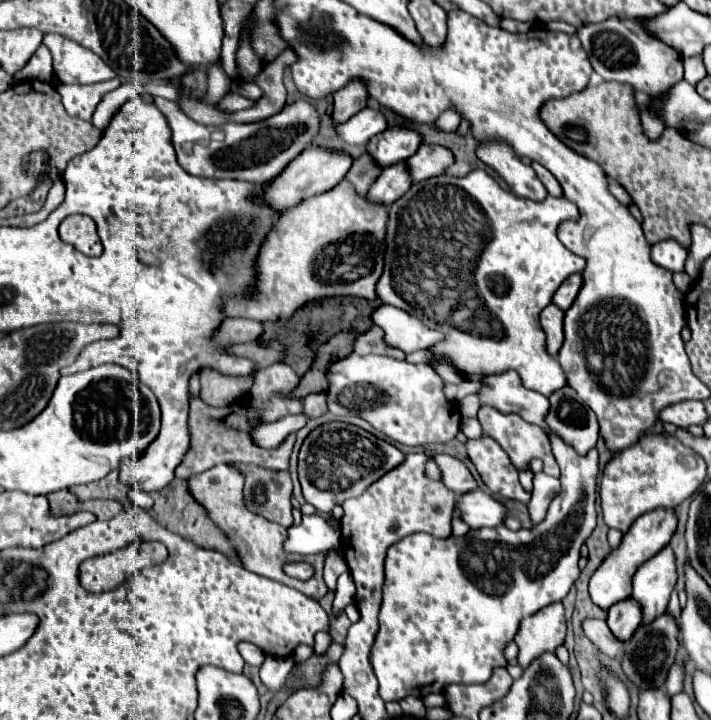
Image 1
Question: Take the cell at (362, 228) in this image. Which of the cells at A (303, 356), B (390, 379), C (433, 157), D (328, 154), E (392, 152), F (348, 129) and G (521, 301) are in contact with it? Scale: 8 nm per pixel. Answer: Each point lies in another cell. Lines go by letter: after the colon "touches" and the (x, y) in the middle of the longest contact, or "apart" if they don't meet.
A: touches (331, 296)
B: apart
C: apart
D: touches (313, 195)
E: apart
F: apart
G: touches (384, 253)

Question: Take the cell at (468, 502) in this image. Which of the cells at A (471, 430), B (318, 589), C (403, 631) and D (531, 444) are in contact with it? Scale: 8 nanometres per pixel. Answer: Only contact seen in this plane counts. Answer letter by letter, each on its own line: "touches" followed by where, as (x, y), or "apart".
A: apart
B: apart
C: touches (487, 526)
D: apart

